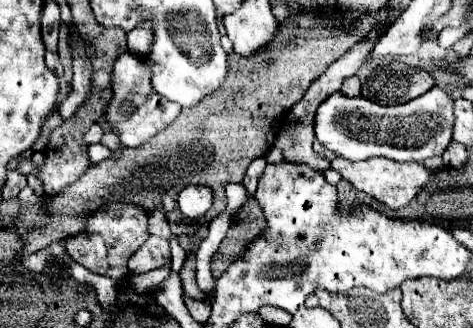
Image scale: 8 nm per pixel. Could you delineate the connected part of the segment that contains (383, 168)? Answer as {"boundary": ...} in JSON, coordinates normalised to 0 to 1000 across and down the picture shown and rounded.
{"boundary":[[[710,479],[698,497],[710,521],[723,527],[723,540],[732,552],[740,552],[757,582],[799,607],[803,619],[820,625],[825,637],[846,637],[858,631],[879,595],[884,582],[892,582],[892,570],[909,552],[913,527],[888,503],[888,497],[837,497],[829,485],[812,485],[812,479],[786,479],[786,485],[770,485],[770,491],[736,491],[727,479]]]}

